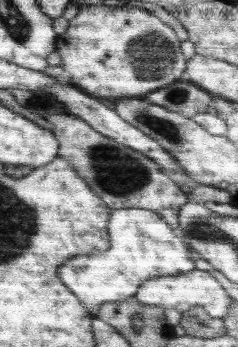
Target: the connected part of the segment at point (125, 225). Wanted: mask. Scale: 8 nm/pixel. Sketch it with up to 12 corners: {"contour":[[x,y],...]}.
{"contour":[[112,210],[104,252],[60,280],[93,316],[151,278],[196,268],[157,212]]}

